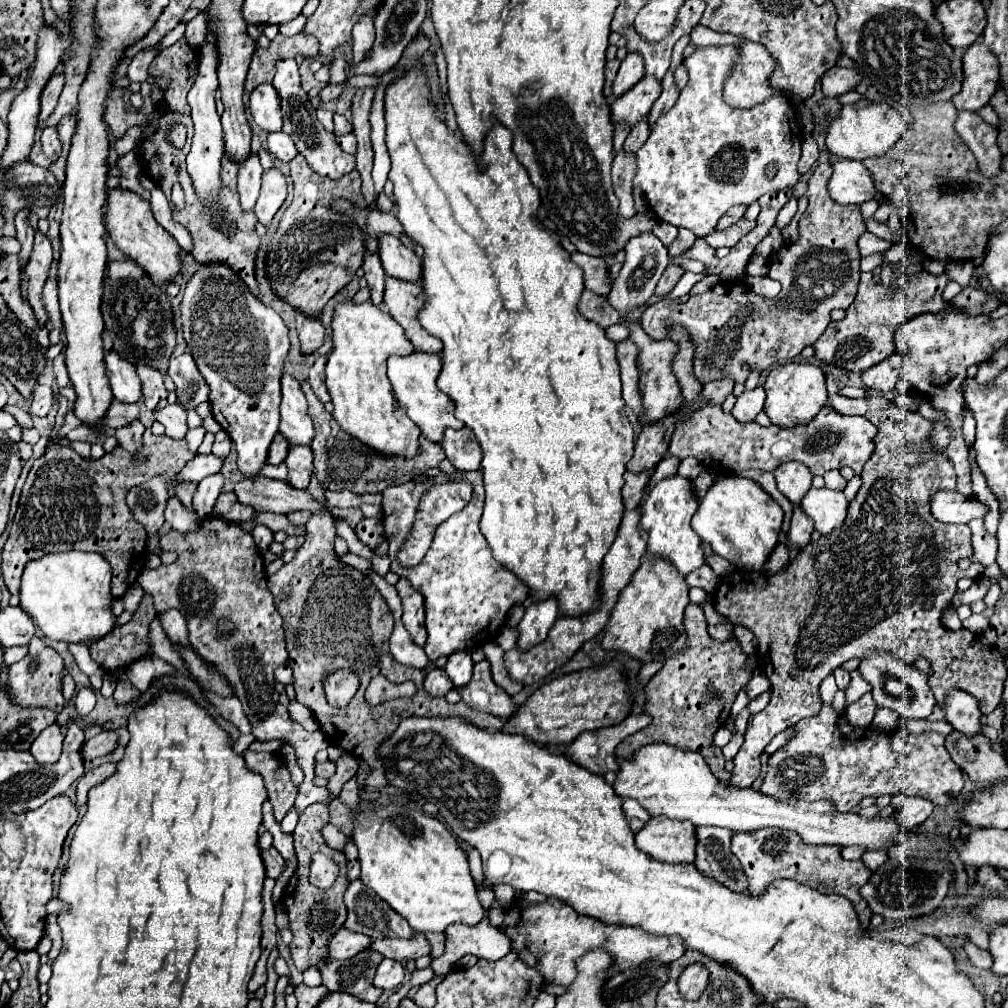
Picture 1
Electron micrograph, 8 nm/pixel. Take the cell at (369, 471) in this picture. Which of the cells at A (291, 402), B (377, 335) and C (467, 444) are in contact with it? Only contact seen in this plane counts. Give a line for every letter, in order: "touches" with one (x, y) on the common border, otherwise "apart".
A: touches (308, 412)
B: touches (373, 447)
C: touches (443, 450)

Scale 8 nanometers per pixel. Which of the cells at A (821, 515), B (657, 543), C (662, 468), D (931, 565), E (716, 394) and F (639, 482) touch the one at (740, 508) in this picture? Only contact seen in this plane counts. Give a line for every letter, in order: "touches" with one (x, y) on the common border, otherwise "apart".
A: apart
B: touches (692, 526)
C: apart
D: touches (748, 570)
E: apart
F: apart

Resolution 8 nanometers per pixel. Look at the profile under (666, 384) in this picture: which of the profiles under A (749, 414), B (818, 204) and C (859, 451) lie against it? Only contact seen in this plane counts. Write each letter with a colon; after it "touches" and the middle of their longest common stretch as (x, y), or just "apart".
A: apart
B: touches (647, 333)
C: touches (673, 373)

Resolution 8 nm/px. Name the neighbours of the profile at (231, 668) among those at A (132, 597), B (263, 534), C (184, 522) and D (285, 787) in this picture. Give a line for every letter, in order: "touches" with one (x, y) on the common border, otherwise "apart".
A: touches (141, 586)
B: touches (255, 542)
C: touches (187, 532)
D: touches (295, 796)

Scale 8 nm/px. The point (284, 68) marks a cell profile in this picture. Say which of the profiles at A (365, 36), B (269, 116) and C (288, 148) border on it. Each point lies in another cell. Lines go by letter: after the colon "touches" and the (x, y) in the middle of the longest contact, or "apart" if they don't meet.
A: apart
B: touches (281, 104)
C: touches (292, 140)

